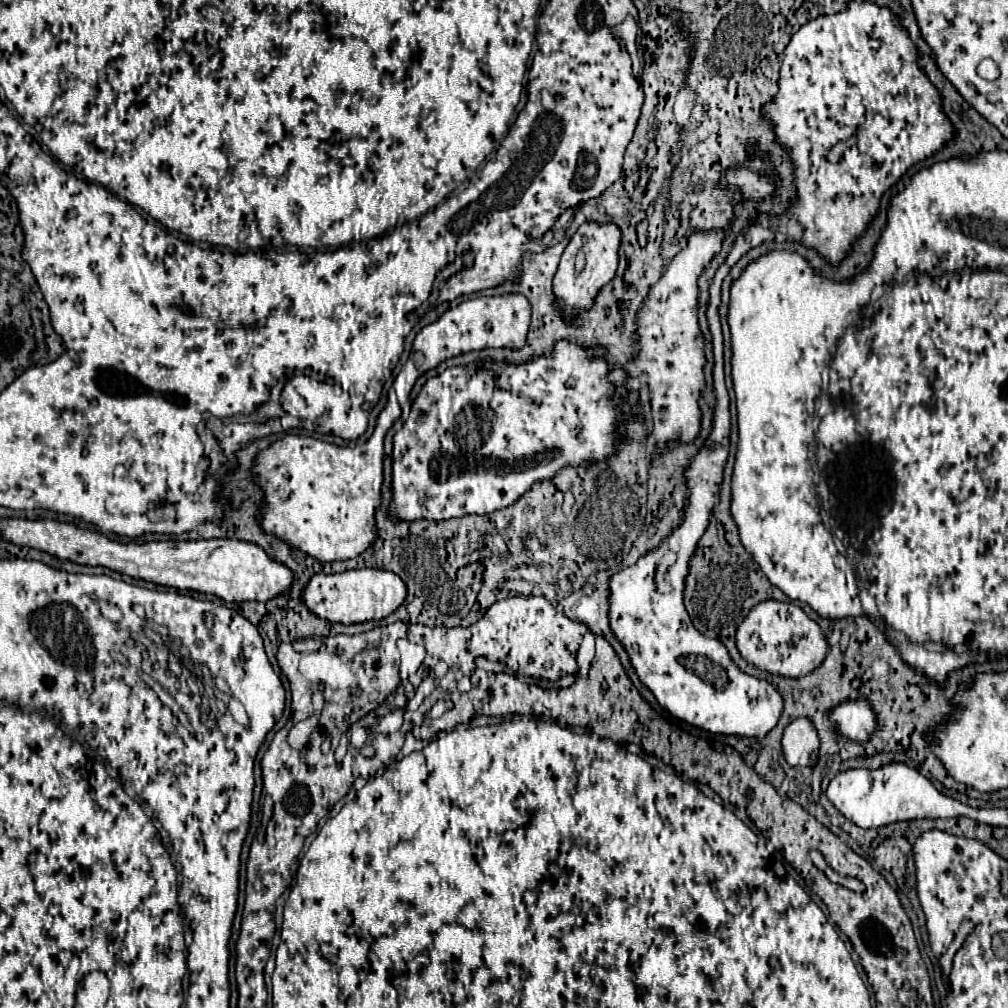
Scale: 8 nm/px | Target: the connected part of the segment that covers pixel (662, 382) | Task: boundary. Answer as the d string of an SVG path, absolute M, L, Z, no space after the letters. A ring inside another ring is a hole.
M693 233L687 247L675 255L663 277L653 285L645 307L639 311L639 357L629 361L629 387L633 393L629 401L635 401L639 389L647 385L651 399L653 431L651 437L659 447L667 447L667 441L679 437L683 441L693 441L699 433L701 411L697 405L699 391L703 389L703 341L699 337L697 323L697 277L711 257L721 249L723 233Z

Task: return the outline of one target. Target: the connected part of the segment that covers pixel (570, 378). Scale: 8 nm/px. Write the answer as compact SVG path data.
M557 341L553 347L551 357L541 357L537 361L531 361L527 365L495 365L495 363L479 363L469 367L453 367L445 373L429 379L417 399L413 401L409 419L405 421L403 429L395 433L393 439L393 481L391 481L391 503L389 503L389 515L391 519L413 523L417 519L431 519L431 521L445 521L453 517L463 517L469 513L485 515L493 513L495 509L503 509L511 505L517 497L521 497L535 481L549 479L557 473L557 469L565 465L587 465L589 459L605 459L613 453L615 447L615 421L619 417L617 407L611 399L611 387L605 381L607 363L603 359L589 359L585 349L573 347L567 341Z

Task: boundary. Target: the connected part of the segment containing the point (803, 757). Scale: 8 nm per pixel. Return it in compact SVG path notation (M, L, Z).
M795 719L783 733L783 755L791 767L817 763L819 737L811 719Z

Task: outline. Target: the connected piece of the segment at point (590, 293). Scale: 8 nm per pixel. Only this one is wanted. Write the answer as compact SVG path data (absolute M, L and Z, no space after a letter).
M583 223L569 241L561 257L559 269L553 277L555 309L567 325L575 323L575 319L583 311L593 309L595 297L613 279L617 269L619 243L621 243L621 233L617 225L597 225L597 223Z

